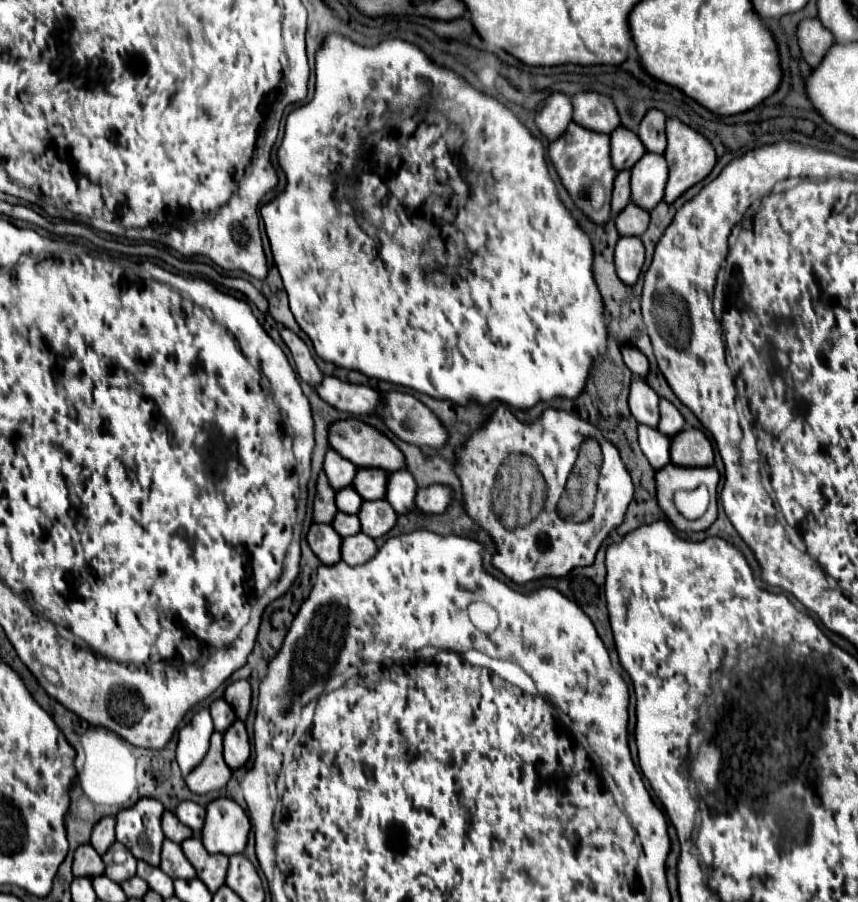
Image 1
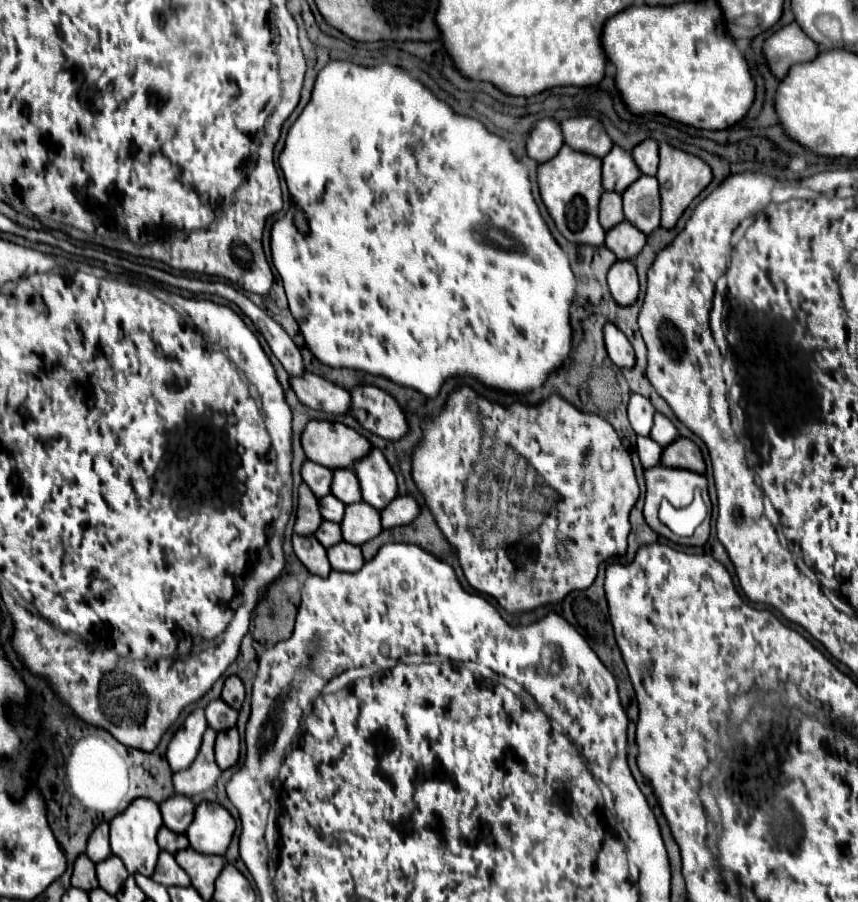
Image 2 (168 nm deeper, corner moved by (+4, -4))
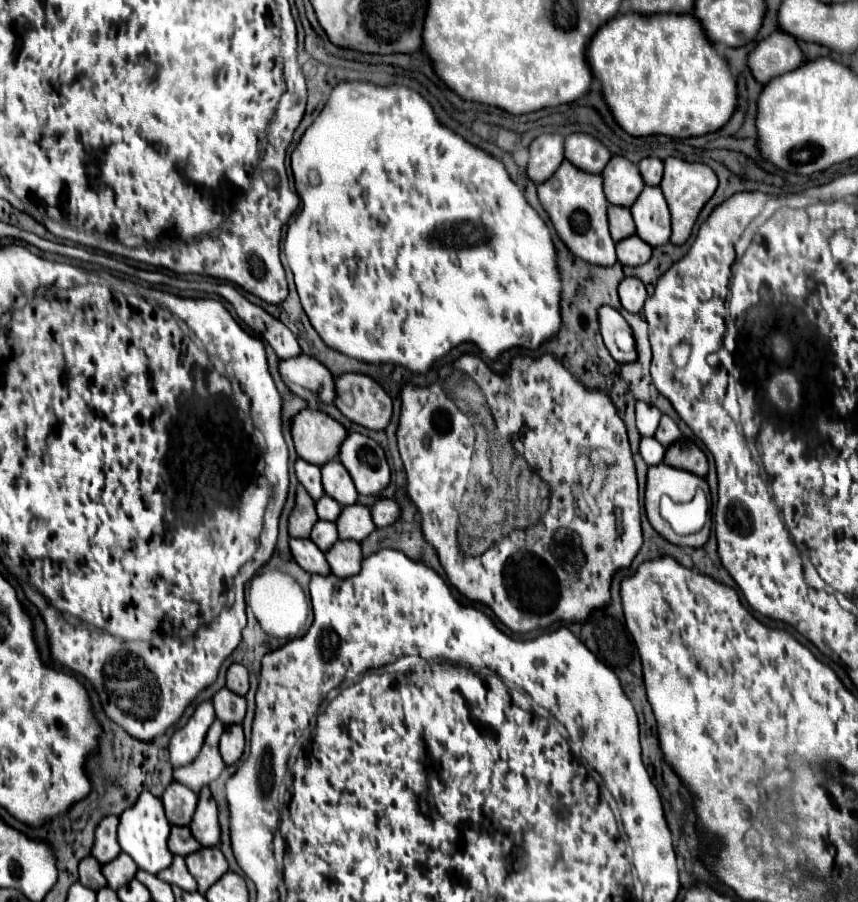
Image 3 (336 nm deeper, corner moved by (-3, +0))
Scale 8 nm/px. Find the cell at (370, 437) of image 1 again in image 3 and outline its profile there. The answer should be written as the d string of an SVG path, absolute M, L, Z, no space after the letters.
M306 408L292 420L292 438L298 456L316 466L324 466L338 456L344 436L348 436L348 430L318 410Z

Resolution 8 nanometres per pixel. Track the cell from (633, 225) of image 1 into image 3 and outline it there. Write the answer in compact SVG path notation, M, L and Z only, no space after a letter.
M632 234L620 242L616 242L616 252L618 252L618 260L626 266L640 266L646 264L652 256L652 246L644 244L644 240L640 240L640 236Z

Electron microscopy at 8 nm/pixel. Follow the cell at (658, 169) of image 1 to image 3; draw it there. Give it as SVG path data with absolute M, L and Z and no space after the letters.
M646 186L630 208L636 234L650 246L670 240L670 212L660 186Z

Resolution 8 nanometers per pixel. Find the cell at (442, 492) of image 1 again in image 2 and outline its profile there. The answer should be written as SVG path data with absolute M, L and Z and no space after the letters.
M397 496L387 508L381 512L381 526L383 528L395 528L409 524L419 514L419 504L411 496Z

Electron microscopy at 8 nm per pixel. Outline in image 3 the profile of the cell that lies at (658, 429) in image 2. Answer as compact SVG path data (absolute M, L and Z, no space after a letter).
M662 416L660 426L658 426L654 438L656 438L660 444L664 444L664 448L668 448L672 442L676 442L676 440L680 438L680 430L678 430L676 422L674 422L670 416Z

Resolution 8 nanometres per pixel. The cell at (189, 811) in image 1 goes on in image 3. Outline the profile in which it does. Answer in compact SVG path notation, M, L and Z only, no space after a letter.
M172 782L162 796L166 818L174 826L188 826L192 822L192 816L196 812L196 802L198 796L180 782Z

